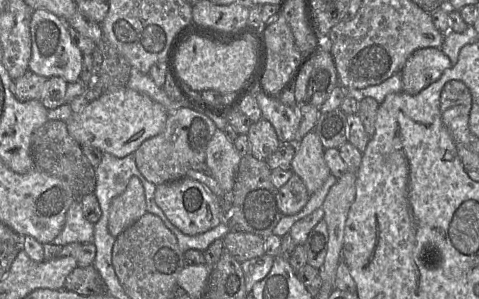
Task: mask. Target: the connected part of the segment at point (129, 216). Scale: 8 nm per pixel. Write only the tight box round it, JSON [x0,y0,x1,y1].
[108,176,146,237]

